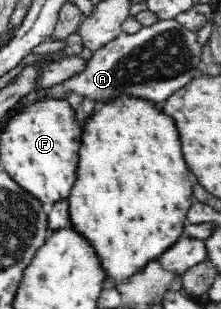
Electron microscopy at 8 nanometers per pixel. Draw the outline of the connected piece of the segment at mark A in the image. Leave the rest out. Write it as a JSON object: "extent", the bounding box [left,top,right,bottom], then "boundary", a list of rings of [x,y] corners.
{"extent":[38,20,202,110],"boundary":[[[158,20],[152,26],[142,27],[135,33],[122,33],[116,40],[108,42],[104,48],[93,52],[92,57],[85,62],[85,67],[60,84],[51,85],[50,88],[41,90],[38,102],[46,100],[68,100],[72,94],[84,100],[92,100],[97,106],[108,104],[110,100],[118,99],[120,96],[130,96],[132,99],[143,100],[153,104],[154,108],[160,110],[164,101],[174,94],[179,88],[188,84],[196,77],[198,67],[202,60],[202,43],[198,41],[198,35],[192,30],[184,28],[176,20]]]}

